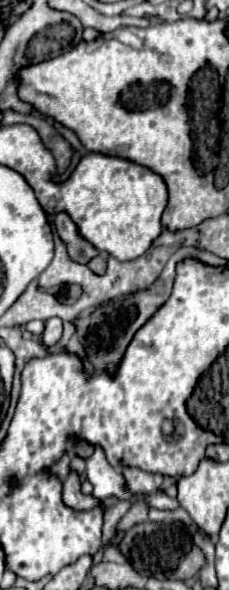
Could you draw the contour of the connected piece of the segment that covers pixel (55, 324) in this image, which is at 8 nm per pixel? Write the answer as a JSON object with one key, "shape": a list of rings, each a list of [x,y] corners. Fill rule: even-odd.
{"shape":[[[49,318],[47,324],[45,324],[45,332],[43,332],[43,342],[47,346],[53,346],[61,340],[61,334],[63,334],[63,322],[61,318]]]}

